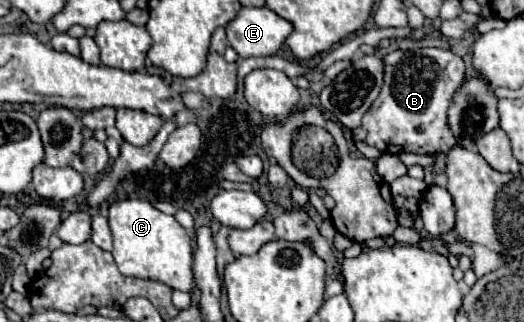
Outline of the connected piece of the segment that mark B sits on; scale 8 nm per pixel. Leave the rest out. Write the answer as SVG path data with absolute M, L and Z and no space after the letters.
M415 49L415 51L393 51L385 55L385 83L383 89L373 101L371 109L365 113L361 127L367 131L365 143L379 149L381 153L419 153L419 155L435 155L435 153L447 153L451 147L455 147L453 135L449 133L447 121L447 109L449 101L453 99L453 93L457 91L457 85L465 79L465 65L463 59L457 57L451 51L445 49Z

